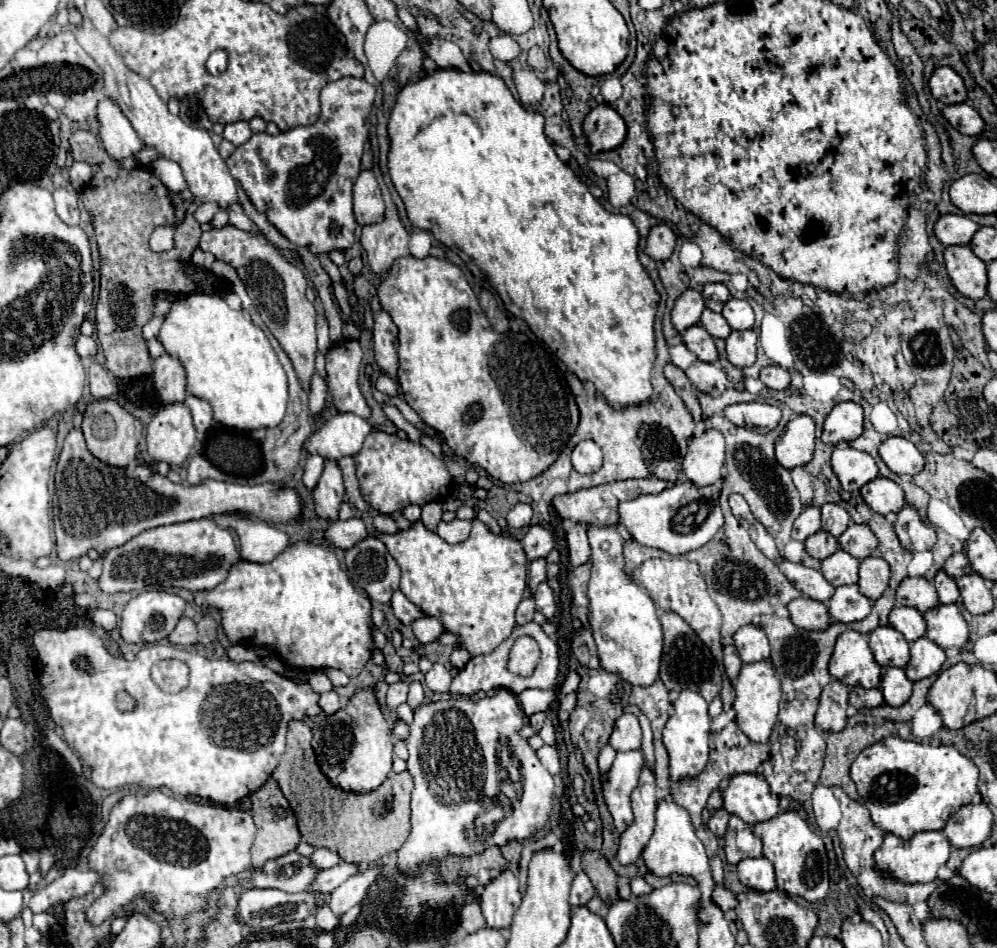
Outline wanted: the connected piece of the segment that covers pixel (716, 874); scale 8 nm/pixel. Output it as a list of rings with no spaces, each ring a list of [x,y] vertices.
[[[718,856],[710,858],[713,879],[718,886],[724,886],[724,870],[722,860]]]

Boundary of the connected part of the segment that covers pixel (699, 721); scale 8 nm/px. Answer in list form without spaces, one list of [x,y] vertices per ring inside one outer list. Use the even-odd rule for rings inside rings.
[[[682,691],[674,701],[674,715],[668,719],[664,727],[664,745],[670,755],[670,777],[694,777],[708,763],[708,735],[710,735],[710,717],[708,703],[696,691]]]

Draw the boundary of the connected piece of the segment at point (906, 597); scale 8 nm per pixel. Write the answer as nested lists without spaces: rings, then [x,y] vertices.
[[[906,577],[896,589],[896,607],[902,605],[916,607],[918,611],[926,613],[928,609],[938,605],[936,587],[924,577]]]

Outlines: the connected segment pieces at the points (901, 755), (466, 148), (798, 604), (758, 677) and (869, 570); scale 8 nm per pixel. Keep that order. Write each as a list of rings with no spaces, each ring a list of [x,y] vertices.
[[[886,737],[864,749],[852,763],[850,777],[872,821],[880,825],[880,829],[904,839],[918,831],[942,829],[952,813],[972,803],[978,789],[978,769],[974,761],[954,745],[916,743],[902,737]]]
[[[438,69],[432,75],[420,79],[418,83],[406,85],[400,91],[396,99],[396,109],[392,109],[388,121],[388,133],[390,133],[390,153],[388,153],[390,179],[406,205],[412,225],[424,231],[432,231],[432,235],[442,245],[456,247],[462,255],[466,255],[468,261],[472,261],[486,275],[488,283],[496,289],[506,311],[512,313],[514,317],[524,319],[532,329],[532,333],[538,335],[580,381],[594,383],[596,391],[606,397],[612,409],[622,409],[626,405],[642,405],[650,401],[654,393],[650,379],[652,379],[652,365],[656,359],[654,319],[660,295],[648,271],[638,259],[640,233],[628,215],[606,211],[588,191],[588,187],[574,175],[569,165],[556,157],[552,143],[544,135],[544,117],[536,111],[524,109],[512,97],[504,81],[492,73],[482,73],[482,71],[464,73],[458,69]]]
[[[800,597],[788,603],[790,619],[796,627],[808,631],[824,631],[830,627],[832,619],[828,607],[822,601],[814,601],[810,597]]]
[[[756,661],[756,663],[744,663],[742,671],[738,675],[736,687],[734,687],[736,699],[734,699],[734,709],[736,709],[736,723],[738,727],[758,743],[768,741],[772,727],[778,719],[778,705],[782,699],[782,687],[780,681],[774,673],[772,663],[768,661]]]
[[[866,557],[860,561],[860,581],[858,587],[866,597],[872,597],[874,601],[884,593],[890,581],[890,565],[878,557]]]

